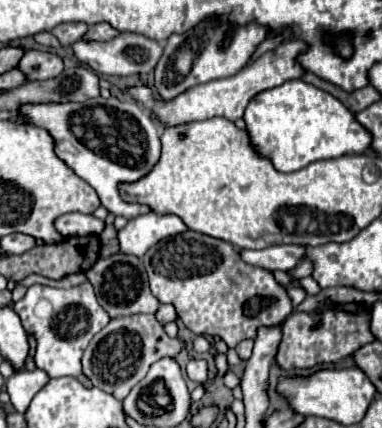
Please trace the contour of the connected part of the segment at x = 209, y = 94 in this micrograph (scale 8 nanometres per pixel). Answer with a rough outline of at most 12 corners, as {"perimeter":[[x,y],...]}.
{"perimeter":[[285,42],[229,78],[173,102],[147,86],[127,94],[165,126],[237,120],[265,90],[299,78],[297,42]]}

